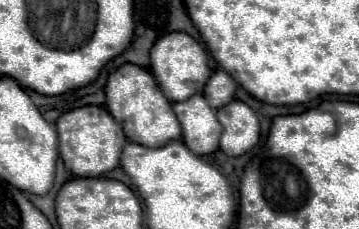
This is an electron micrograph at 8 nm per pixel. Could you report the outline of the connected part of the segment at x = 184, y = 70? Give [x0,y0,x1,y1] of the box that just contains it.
[151,32,211,102]

